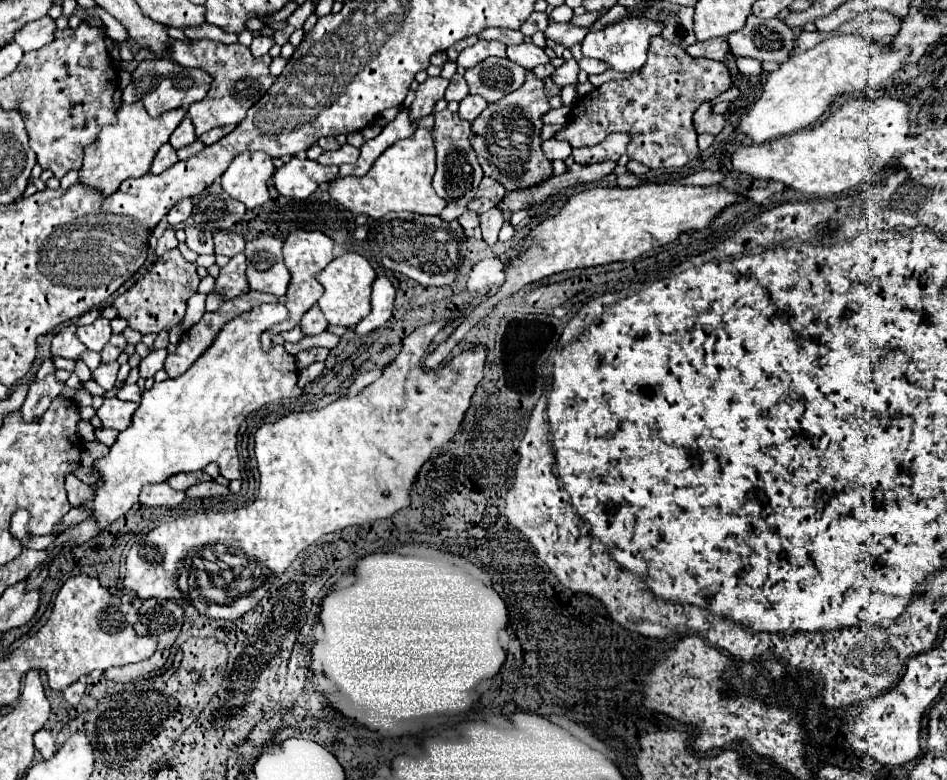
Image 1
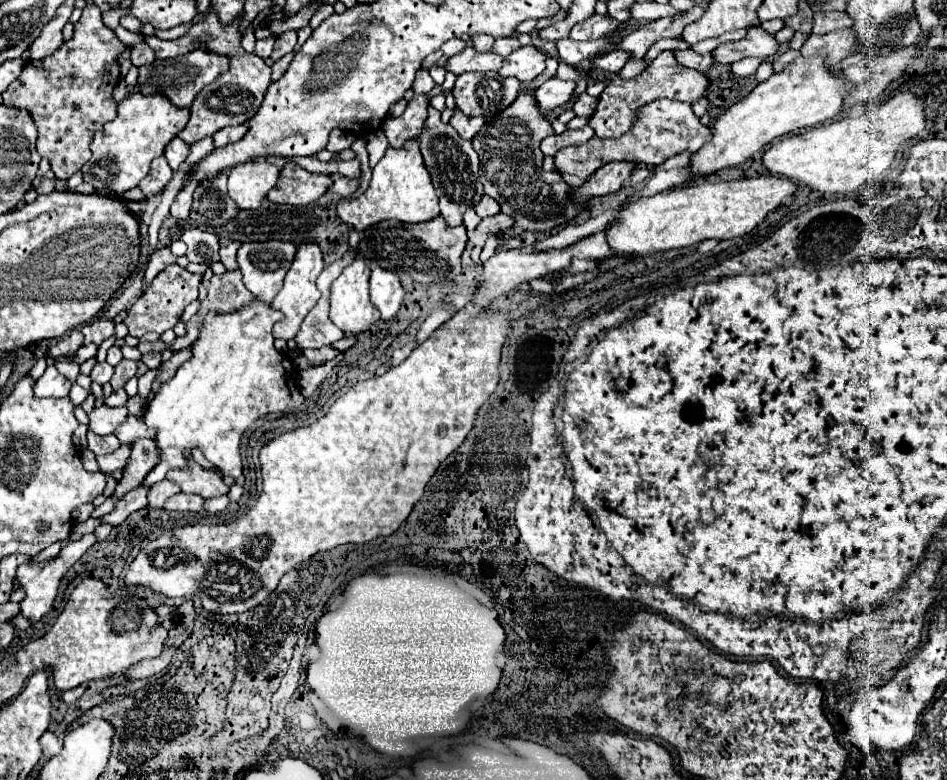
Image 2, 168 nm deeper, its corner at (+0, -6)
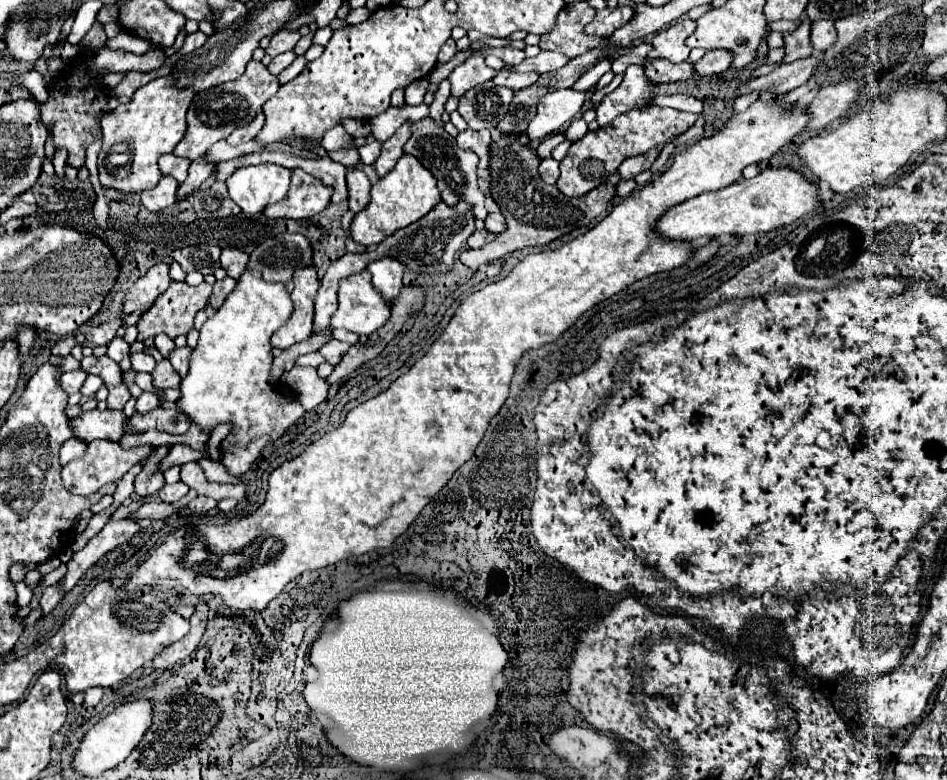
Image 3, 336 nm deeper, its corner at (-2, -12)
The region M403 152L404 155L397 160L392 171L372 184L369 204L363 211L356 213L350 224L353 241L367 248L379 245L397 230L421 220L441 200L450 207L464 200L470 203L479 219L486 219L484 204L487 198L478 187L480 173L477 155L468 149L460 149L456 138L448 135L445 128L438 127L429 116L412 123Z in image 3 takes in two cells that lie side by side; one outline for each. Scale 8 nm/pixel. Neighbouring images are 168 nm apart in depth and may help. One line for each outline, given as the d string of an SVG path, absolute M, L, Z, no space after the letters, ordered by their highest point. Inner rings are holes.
M423 118L422 121L412 123L410 126L410 137L407 139L404 147L404 154L413 155L423 167L432 172L438 181L441 199L446 205L453 207L458 205L460 200L470 203L473 212L479 219L486 219L487 209L485 209L485 200L487 198L478 187L478 170L479 160L477 155L469 152L468 149L460 149L456 143L456 138L446 133L445 128L438 127L433 119Z
M404 154L397 160L392 171L372 184L369 204L363 211L356 213L350 224L352 239L367 248L379 245L397 230L421 220L441 200L438 181L432 172L423 167L413 155Z

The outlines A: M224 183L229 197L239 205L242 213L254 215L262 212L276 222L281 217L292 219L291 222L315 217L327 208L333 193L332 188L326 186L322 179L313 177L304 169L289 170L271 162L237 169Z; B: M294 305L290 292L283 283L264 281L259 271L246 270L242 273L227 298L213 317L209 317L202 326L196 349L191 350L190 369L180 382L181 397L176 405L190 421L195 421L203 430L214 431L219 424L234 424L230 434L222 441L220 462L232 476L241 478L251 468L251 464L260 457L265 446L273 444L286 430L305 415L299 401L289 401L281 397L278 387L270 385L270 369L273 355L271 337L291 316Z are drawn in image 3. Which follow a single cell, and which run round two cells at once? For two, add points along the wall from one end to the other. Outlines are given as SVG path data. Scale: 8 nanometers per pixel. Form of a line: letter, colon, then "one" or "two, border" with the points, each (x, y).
A: two, border (292, 170), (286, 194), (280, 200), (269, 204), (262, 212)
B: one

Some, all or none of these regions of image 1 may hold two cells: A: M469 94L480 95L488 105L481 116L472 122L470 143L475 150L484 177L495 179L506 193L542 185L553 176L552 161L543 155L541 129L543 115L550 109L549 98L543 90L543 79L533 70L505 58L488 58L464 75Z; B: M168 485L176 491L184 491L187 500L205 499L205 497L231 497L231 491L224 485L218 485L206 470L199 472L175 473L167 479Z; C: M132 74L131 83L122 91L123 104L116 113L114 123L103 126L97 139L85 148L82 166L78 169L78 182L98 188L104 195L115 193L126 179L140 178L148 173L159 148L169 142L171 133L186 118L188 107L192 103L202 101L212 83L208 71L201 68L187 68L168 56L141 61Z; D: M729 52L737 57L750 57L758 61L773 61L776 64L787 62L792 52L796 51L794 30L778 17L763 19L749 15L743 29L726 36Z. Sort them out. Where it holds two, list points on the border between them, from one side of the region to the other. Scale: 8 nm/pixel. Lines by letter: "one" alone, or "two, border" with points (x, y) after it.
A: two, border (527, 69), (525, 79), (519, 88), (488, 104)
B: two, border (212, 480), (200, 481), (184, 491)
C: two, border (123, 103), (137, 101), (153, 117), (159, 116), (172, 108), (182, 108), (185, 112)
D: one

